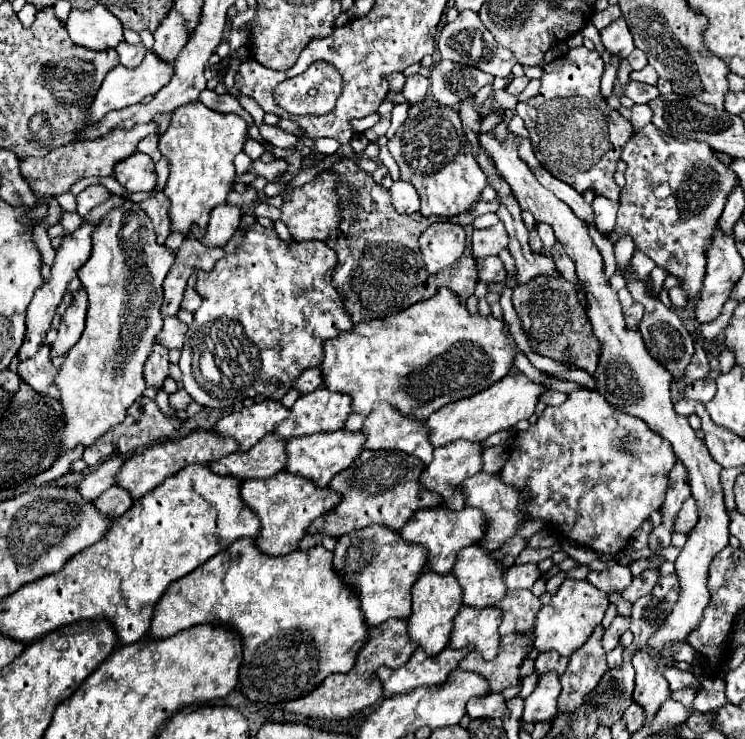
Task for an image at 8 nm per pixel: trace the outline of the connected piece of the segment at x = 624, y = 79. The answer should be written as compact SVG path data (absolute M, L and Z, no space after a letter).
M626 58L621 59L621 66L619 66L619 72L617 72L617 82L621 84L621 92L625 90L625 86L629 84L629 74L631 74L631 66L627 62Z

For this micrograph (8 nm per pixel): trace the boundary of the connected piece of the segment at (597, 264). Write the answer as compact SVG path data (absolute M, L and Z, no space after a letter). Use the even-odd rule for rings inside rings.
M493 130L481 132L479 142L495 162L499 176L511 186L511 192L515 194L519 206L523 210L529 210L537 222L551 224L557 240L565 246L567 256L575 262L577 278L583 284L583 292L587 298L587 320L593 328L593 334L601 342L601 356L599 356L597 370L593 374L595 390L601 396L605 396L605 400L611 406L615 406L617 410L629 416L643 420L653 432L657 432L659 436L671 442L677 460L687 470L687 484L691 488L691 496L697 500L699 506L699 522L687 536L687 542L675 560L675 574L679 578L679 598L673 604L669 616L657 628L657 632L653 632L647 644L641 650L637 650L633 656L633 668L637 672L633 702L643 706L643 710L647 712L647 722L651 722L659 710L659 704L667 700L671 694L669 684L665 676L659 672L659 668L661 666L671 668L675 664L675 644L687 642L687 636L695 628L699 628L703 610L709 604L709 590L707 590L709 564L715 558L715 554L729 544L729 514L723 504L723 488L719 478L721 464L715 464L715 460L711 460L707 446L703 444L703 440L695 436L693 428L689 426L689 420L685 416L679 416L673 410L671 390L669 390L673 376L649 354L643 336L637 330L629 330L625 326L621 302L603 272L601 252L593 244L587 226L571 212L571 208L563 200L559 200L551 190L539 184L539 180L529 170L529 166L519 158L519 138L513 132L507 132L505 140L499 140ZM651 652L655 652L657 656L653 658Z

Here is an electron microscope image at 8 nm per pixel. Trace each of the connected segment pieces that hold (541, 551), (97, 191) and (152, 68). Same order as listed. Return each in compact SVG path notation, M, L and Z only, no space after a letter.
M527 546L527 548L517 556L515 564L537 564L537 562L541 562L541 560L545 560L545 558L551 558L551 554L553 554L553 548L531 548L531 546Z
M93 184L87 186L81 194L77 194L77 214L85 216L91 208L99 206L101 202L105 202L109 198L109 190L103 184Z
M147 50L143 62L141 62L137 68L127 70L127 68L123 68L123 66L117 66L115 70L107 72L107 76L105 76L105 80L103 80L103 84L101 84L101 88L99 88L99 92L97 92L97 96L95 96L95 102L93 102L93 106L91 106L89 118L91 118L93 122L97 122L97 120L101 120L101 118L103 118L107 112L111 112L111 110L121 110L121 108L125 108L125 106L131 106L131 104L141 102L145 96L153 96L155 92L159 92L159 88L163 88L163 86L171 80L173 74L175 74L173 64L163 62L161 58L155 56L153 50Z

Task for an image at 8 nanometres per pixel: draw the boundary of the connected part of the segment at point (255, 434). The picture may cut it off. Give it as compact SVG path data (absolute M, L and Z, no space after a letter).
M263 400L261 404L253 404L243 408L241 412L233 412L223 416L215 424L215 432L221 436L231 436L239 442L239 450L251 450L265 434L273 432L279 422L289 416L289 410L281 404L281 400Z

